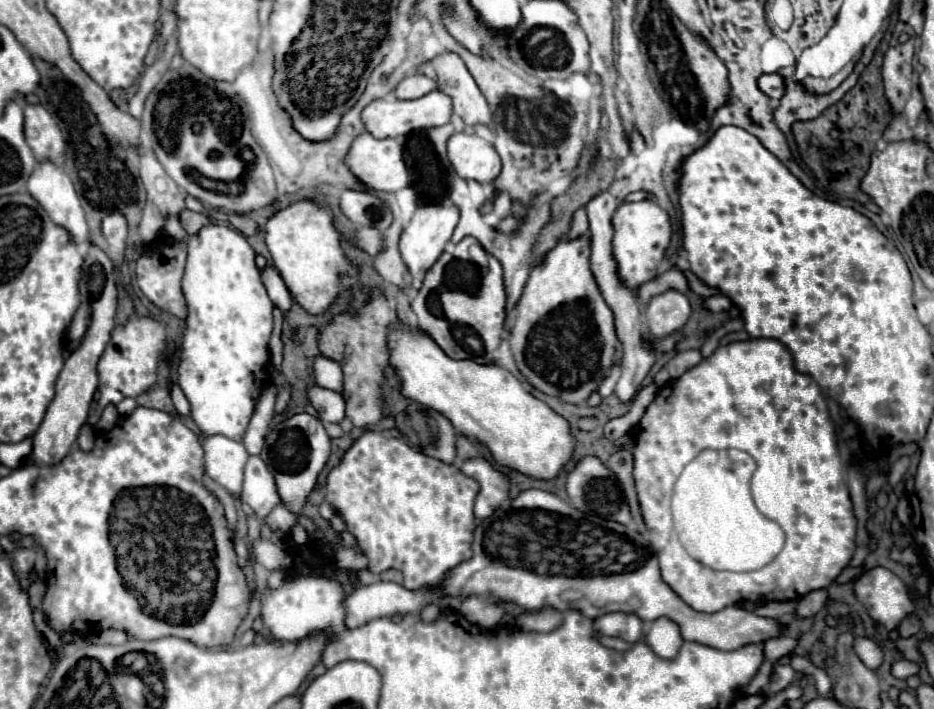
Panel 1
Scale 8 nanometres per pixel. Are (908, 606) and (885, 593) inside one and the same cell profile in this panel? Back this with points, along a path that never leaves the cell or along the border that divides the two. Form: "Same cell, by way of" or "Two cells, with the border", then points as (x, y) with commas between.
Same cell, by way of (897, 599)

